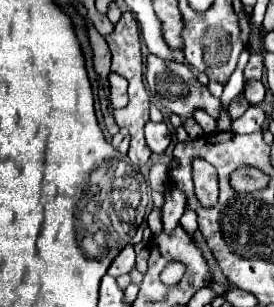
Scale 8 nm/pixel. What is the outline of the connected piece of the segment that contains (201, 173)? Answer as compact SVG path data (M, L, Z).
M192 159L194 193L204 207L212 207L218 201L218 175L212 165L204 159Z

